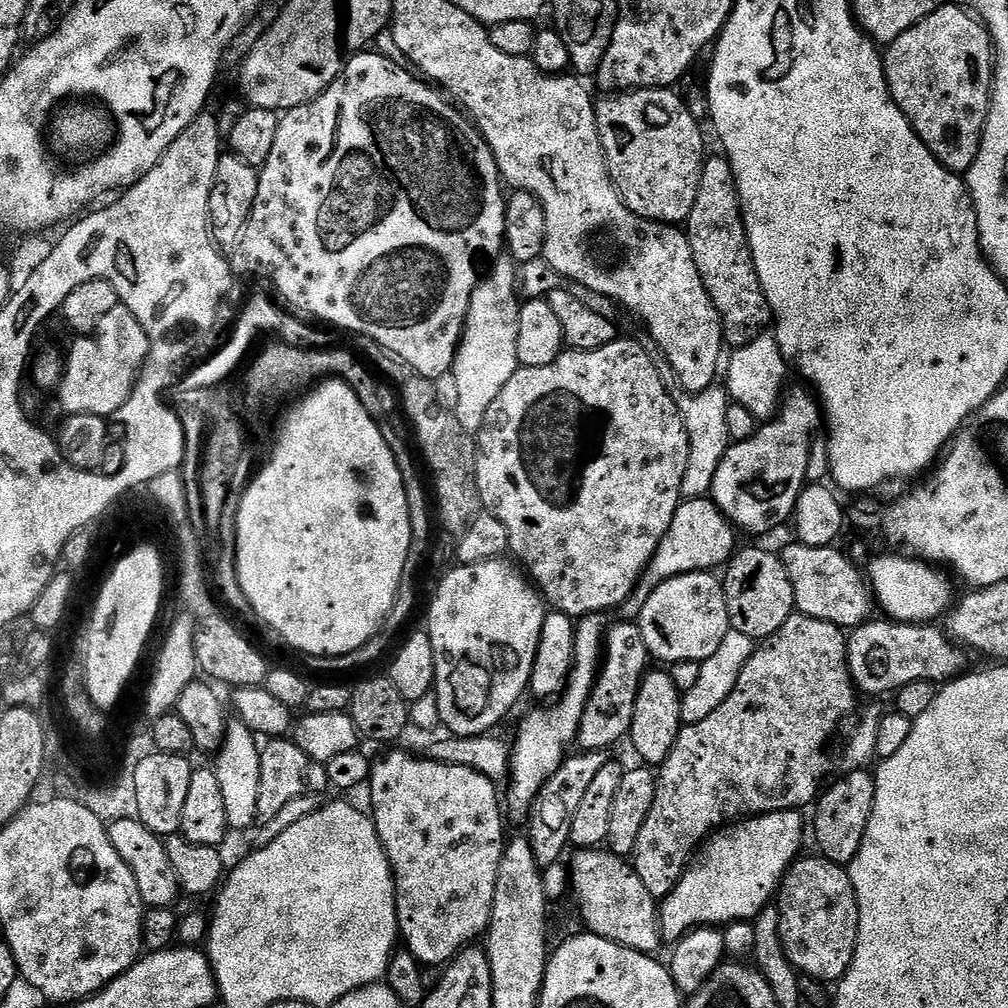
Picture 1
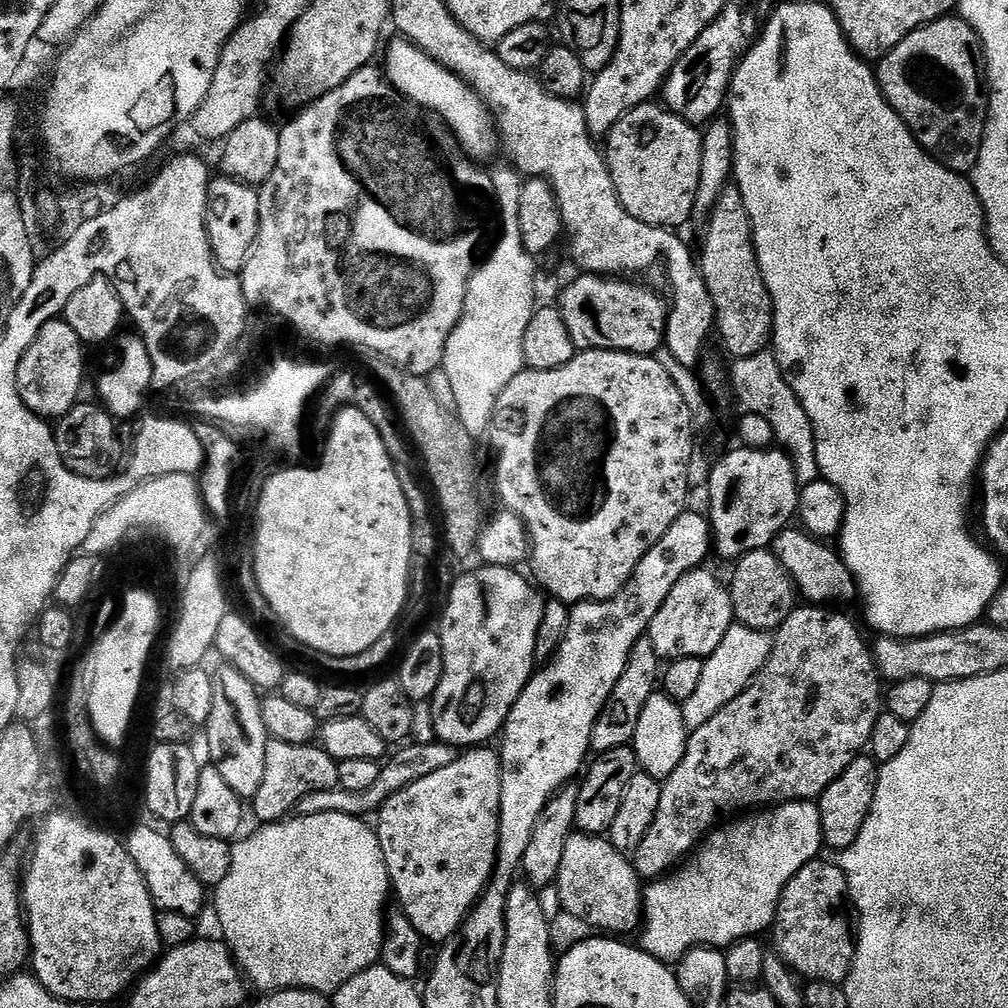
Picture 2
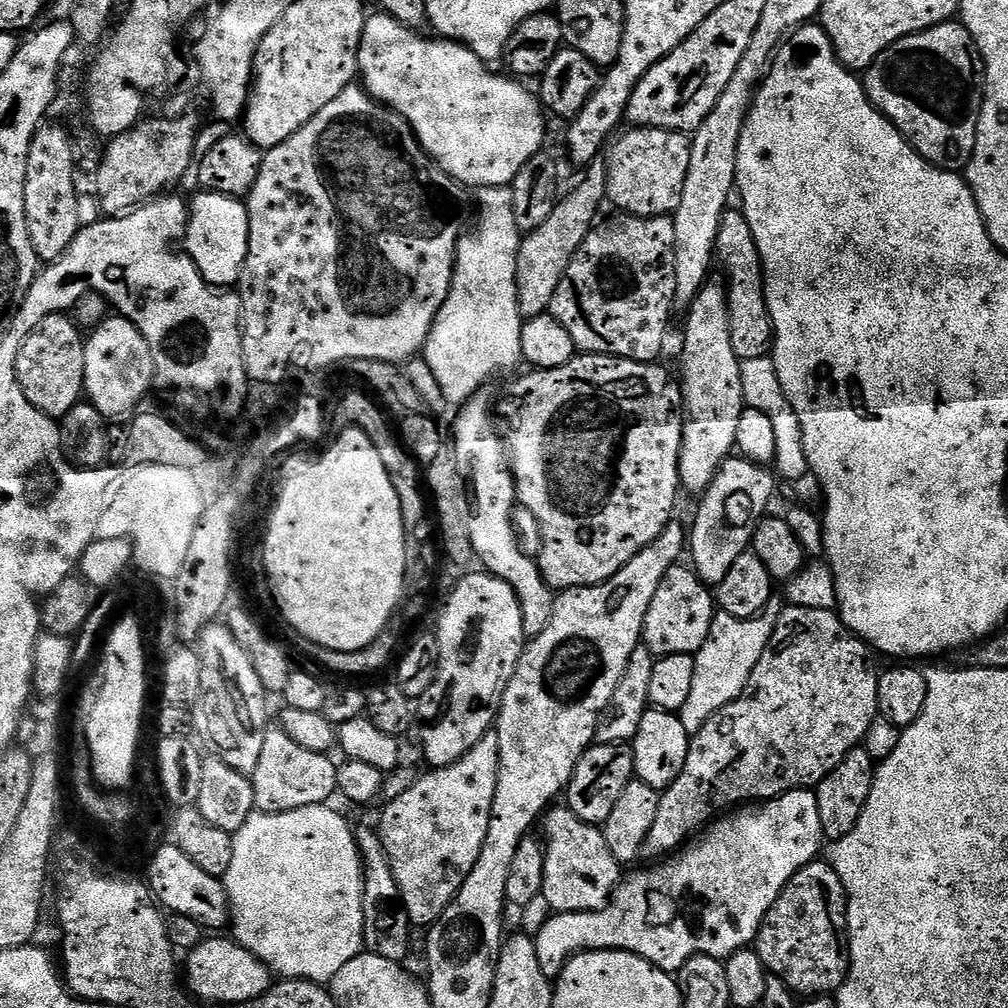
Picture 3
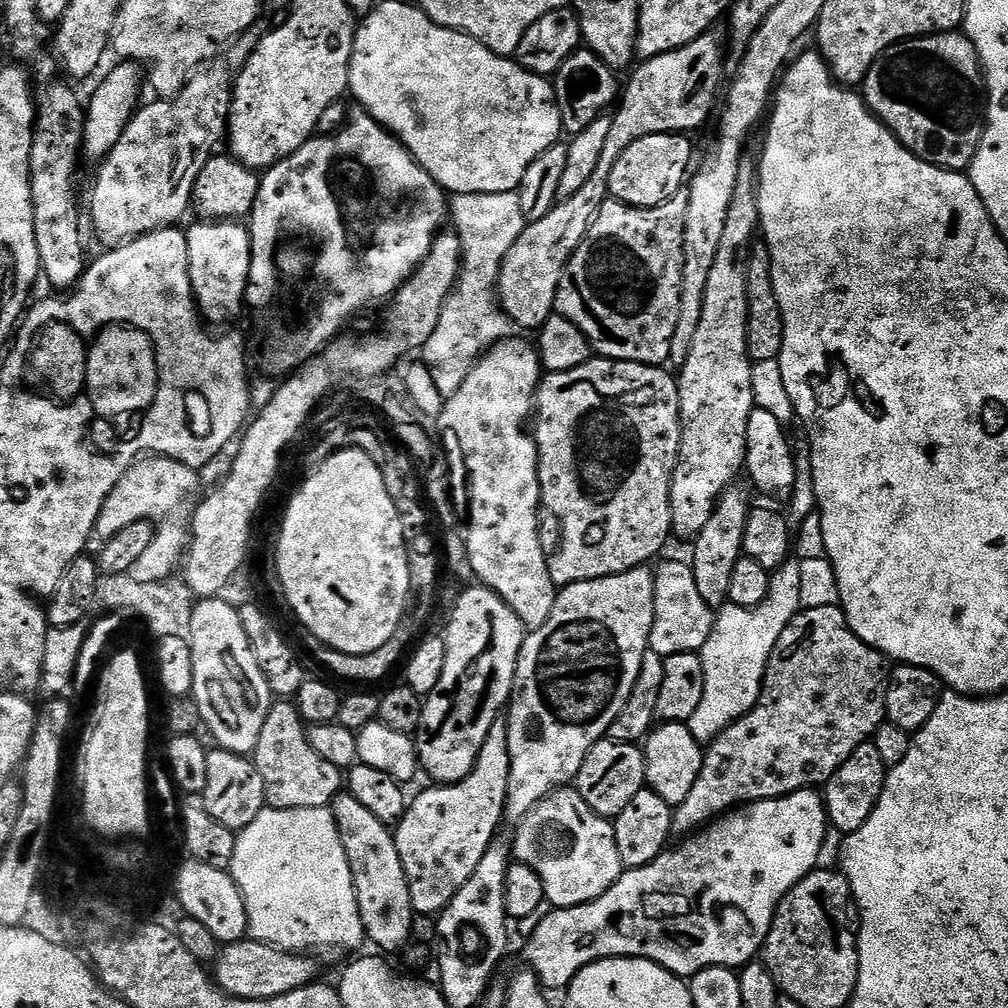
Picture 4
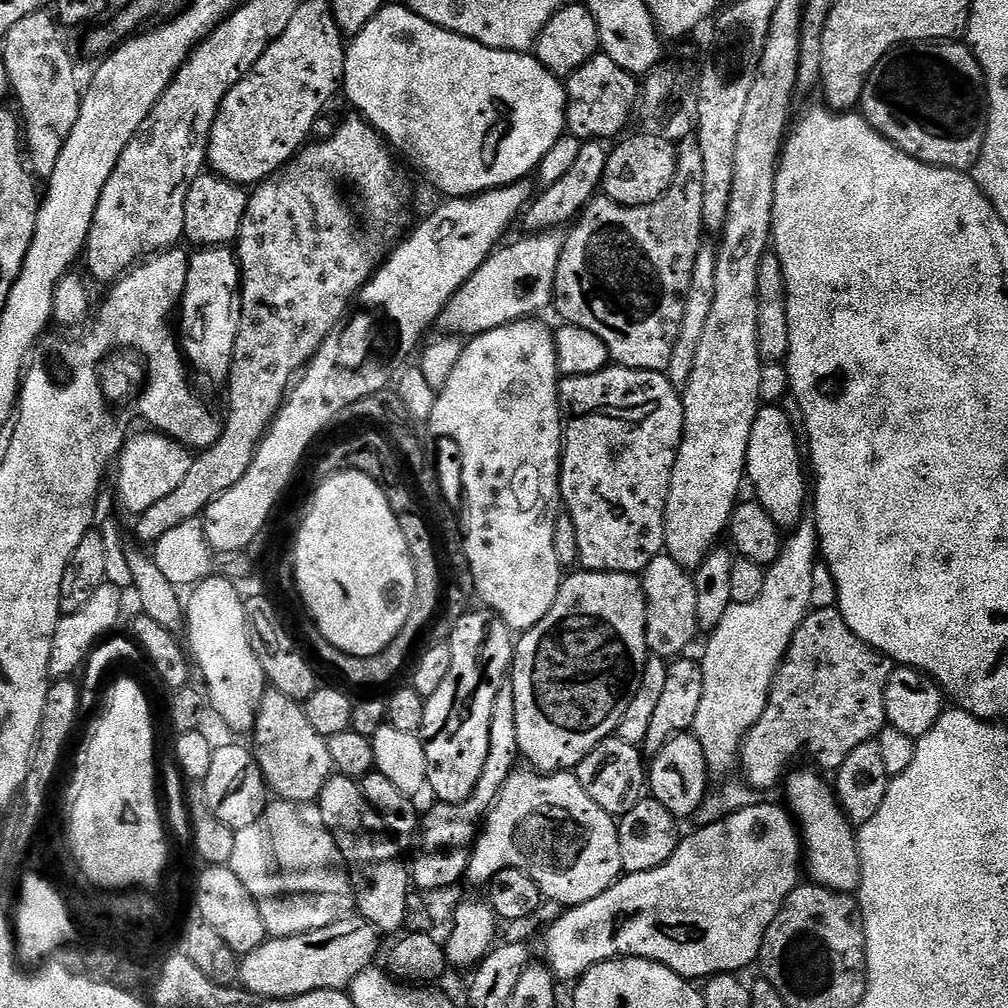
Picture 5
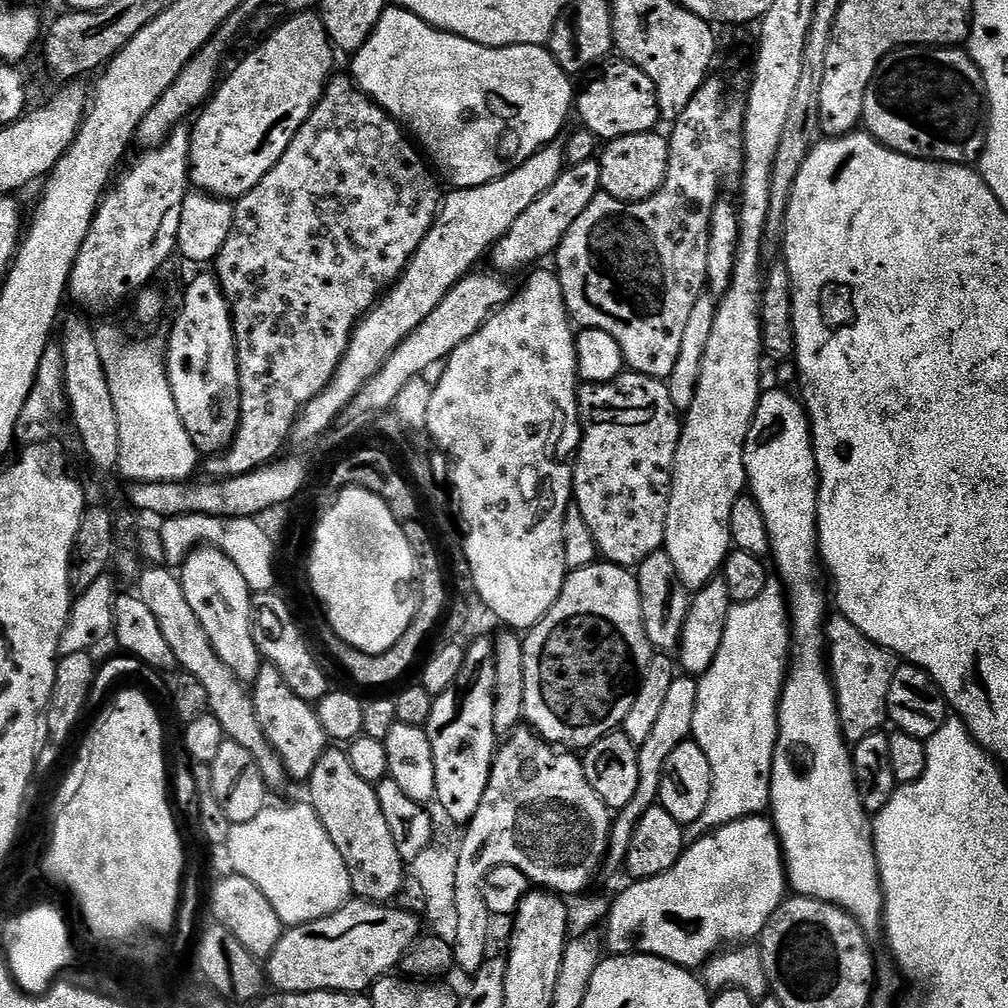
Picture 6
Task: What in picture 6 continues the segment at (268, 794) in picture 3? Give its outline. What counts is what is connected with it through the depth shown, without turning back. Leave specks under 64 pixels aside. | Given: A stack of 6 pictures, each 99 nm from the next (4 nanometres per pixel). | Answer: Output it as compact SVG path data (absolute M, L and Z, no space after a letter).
M267 662L261 663L258 674L250 682L250 695L262 734L276 751L287 779L308 781L310 774L314 774L314 766L318 766L318 758L330 747L319 711L309 701L298 698L298 694L286 686L286 678L278 674L278 666Z

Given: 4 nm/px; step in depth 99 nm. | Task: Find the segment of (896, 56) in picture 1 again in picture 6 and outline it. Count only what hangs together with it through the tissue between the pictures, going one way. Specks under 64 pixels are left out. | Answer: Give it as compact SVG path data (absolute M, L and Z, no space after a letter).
M960 46L897 48L882 58L868 84L862 124L878 143L916 160L971 165L979 161L988 138L988 105L980 68Z

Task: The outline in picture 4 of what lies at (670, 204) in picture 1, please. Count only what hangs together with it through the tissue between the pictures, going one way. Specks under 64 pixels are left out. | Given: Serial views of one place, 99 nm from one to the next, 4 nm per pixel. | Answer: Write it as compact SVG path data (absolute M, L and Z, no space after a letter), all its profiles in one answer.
M659 132L638 138L638 142L626 146L626 150L622 150L622 158L618 158L618 162L614 162L614 170L610 170L609 197L632 208L653 208L674 198L685 187L693 167L692 144L688 140L691 139L684 134Z

